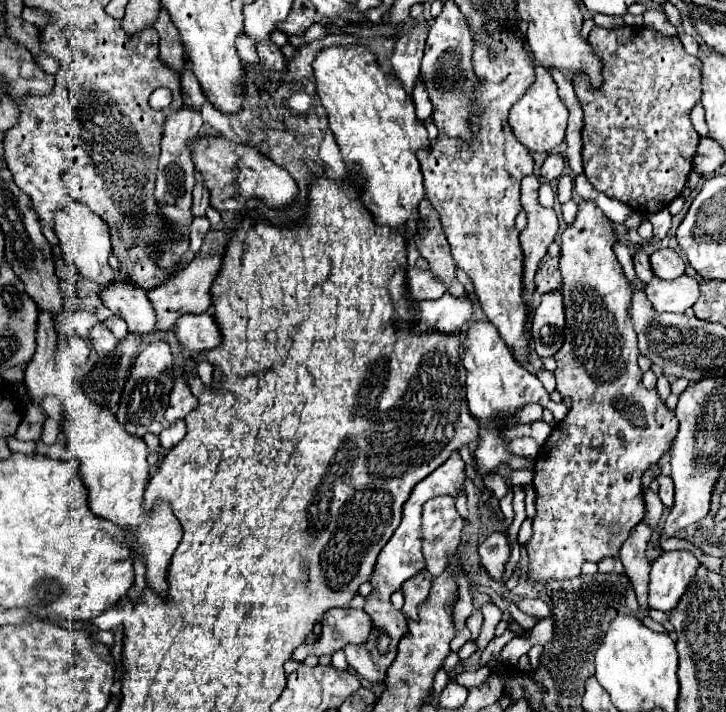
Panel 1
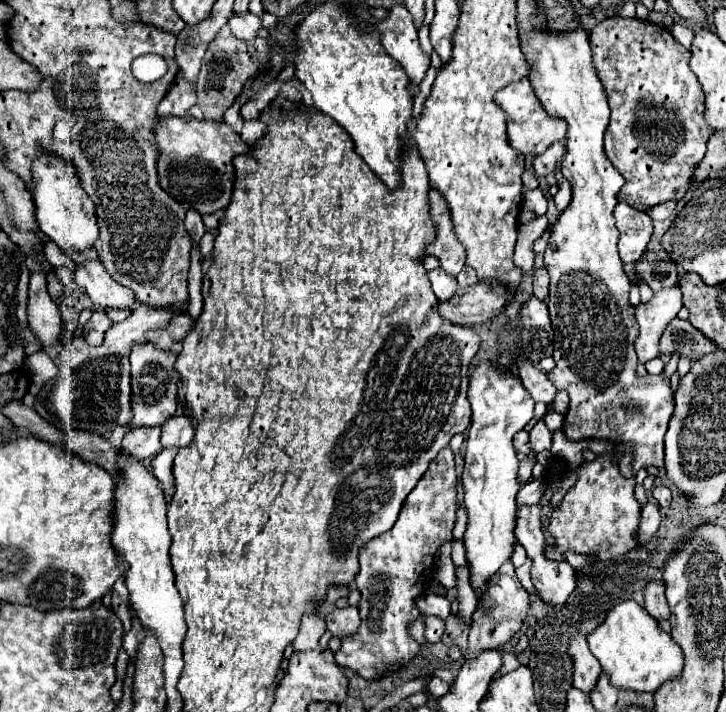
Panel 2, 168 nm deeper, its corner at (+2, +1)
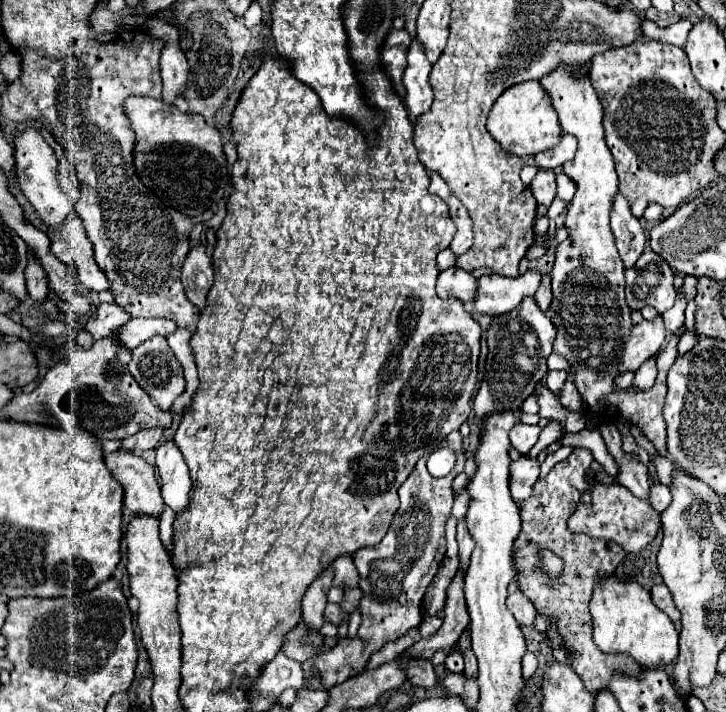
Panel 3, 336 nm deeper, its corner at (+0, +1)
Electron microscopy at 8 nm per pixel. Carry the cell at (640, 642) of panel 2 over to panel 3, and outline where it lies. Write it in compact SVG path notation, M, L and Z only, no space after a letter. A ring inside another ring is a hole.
M608 577L602 585L594 589L590 603L594 643L602 653L628 655L644 669L668 667L678 655L678 631L672 621L652 603L648 589L636 581L618 581Z

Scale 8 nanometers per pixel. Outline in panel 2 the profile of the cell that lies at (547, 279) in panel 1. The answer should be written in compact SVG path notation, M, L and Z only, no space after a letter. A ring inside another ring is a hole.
M544 267L534 271L534 295L542 301L548 297L548 271Z

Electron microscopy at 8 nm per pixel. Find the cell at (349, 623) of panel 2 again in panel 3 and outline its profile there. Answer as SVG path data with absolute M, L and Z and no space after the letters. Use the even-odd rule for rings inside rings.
M328 603L328 605L326 605L326 611L324 611L324 619L330 621L330 623L334 623L334 625L342 625L342 623L348 619L348 613L342 611L340 605Z

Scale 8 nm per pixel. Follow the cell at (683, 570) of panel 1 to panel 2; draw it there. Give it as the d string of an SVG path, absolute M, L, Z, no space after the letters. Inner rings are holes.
M658 581L656 585L646 585L644 607L658 621L664 621L670 617L670 609L668 609L668 603L664 597L664 583L662 581Z

